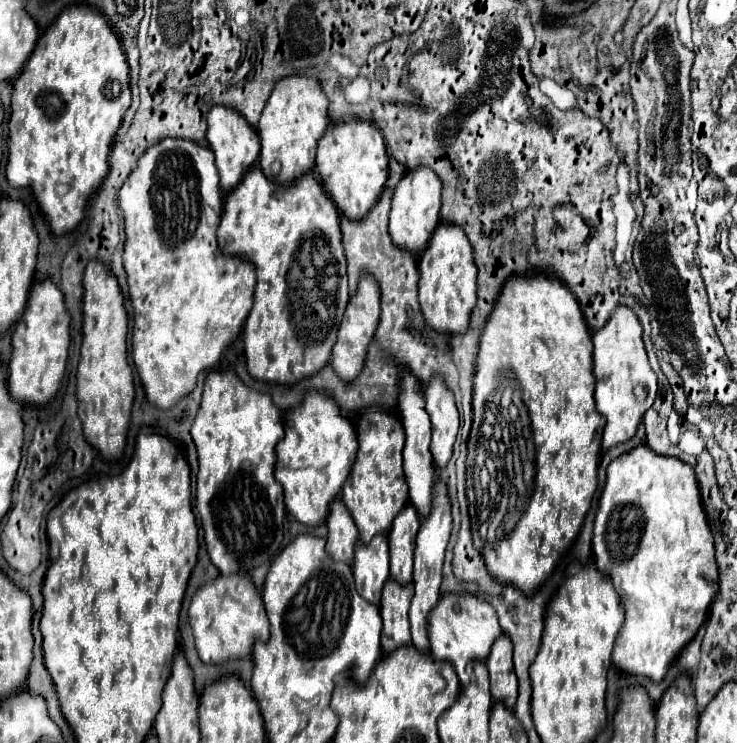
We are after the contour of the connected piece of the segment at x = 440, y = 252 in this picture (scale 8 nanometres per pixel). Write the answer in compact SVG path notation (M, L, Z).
M441 223L427 249L417 257L419 265L419 305L423 311L425 321L437 329L439 333L465 333L469 327L471 311L477 303L475 295L475 281L477 281L477 267L473 261L473 247L467 241L467 235L459 225Z

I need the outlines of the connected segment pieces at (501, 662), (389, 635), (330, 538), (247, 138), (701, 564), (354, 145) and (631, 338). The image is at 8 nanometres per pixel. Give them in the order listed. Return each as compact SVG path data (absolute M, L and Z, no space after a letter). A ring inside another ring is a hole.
M501 635L485 661L491 679L493 701L501 701L505 707L513 709L517 699L517 677L513 671L513 647L507 635Z
M389 579L383 587L381 595L381 617L383 617L383 631L381 631L381 649L383 653L395 651L397 647L411 645L411 631L409 631L409 603L411 603L413 585L399 585L397 581Z
M335 499L329 505L329 515L327 515L327 553L335 557L335 561L351 563L353 561L353 547L357 543L357 527L347 513L345 505Z
M227 105L211 107L211 111L207 115L207 145L215 153L215 165L219 169L223 191L233 189L241 181L243 173L255 163L255 159L259 155L259 137L255 133L255 129L251 125L247 125L247 121L243 121L243 117L239 117L239 113L235 113L235 109L227 109Z
M639 445L611 461L595 515L593 557L597 569L611 577L625 607L625 623L613 647L613 663L631 675L661 681L679 651L695 637L717 593L713 537L691 465L659 455L647 445Z
M361 119L329 125L325 135L317 143L315 171L325 185L323 189L345 217L361 219L363 215L367 215L381 195L389 171L385 141L377 125Z
M621 305L607 325L593 335L593 375L595 375L595 403L597 413L605 419L603 429L603 447L609 449L617 443L623 443L635 435L637 425L641 423L645 411L653 405L657 395L657 375L651 371L647 353L641 339L641 323L637 315ZM641 387L641 397L635 397L635 391Z

